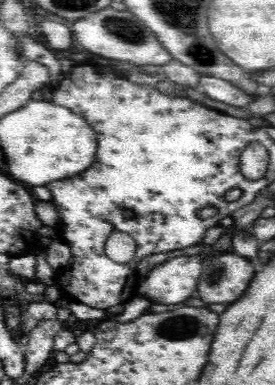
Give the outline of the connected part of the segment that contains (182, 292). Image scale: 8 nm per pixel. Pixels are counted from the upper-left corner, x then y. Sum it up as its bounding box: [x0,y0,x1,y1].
[139,256,203,303]

